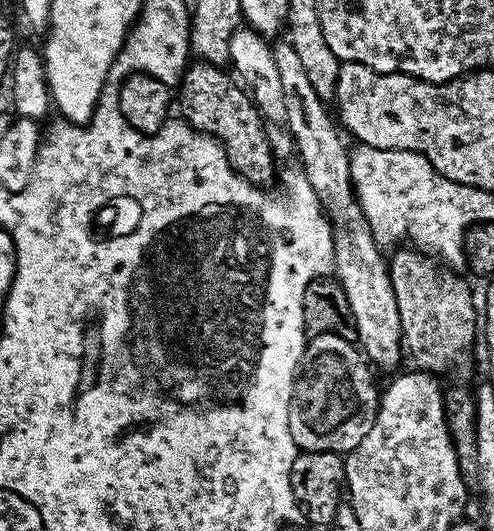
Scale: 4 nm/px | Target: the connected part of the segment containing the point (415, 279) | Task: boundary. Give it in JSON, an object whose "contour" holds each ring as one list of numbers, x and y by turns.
{"contour":[[415,249,400,250,388,262,388,275,394,288,394,300,398,304,398,316,402,324,402,346,412,357,417,371,441,376,447,370,456,370,467,360,467,350,478,338,478,306,472,303,472,290,459,278,459,273,441,268,429,255]]}

